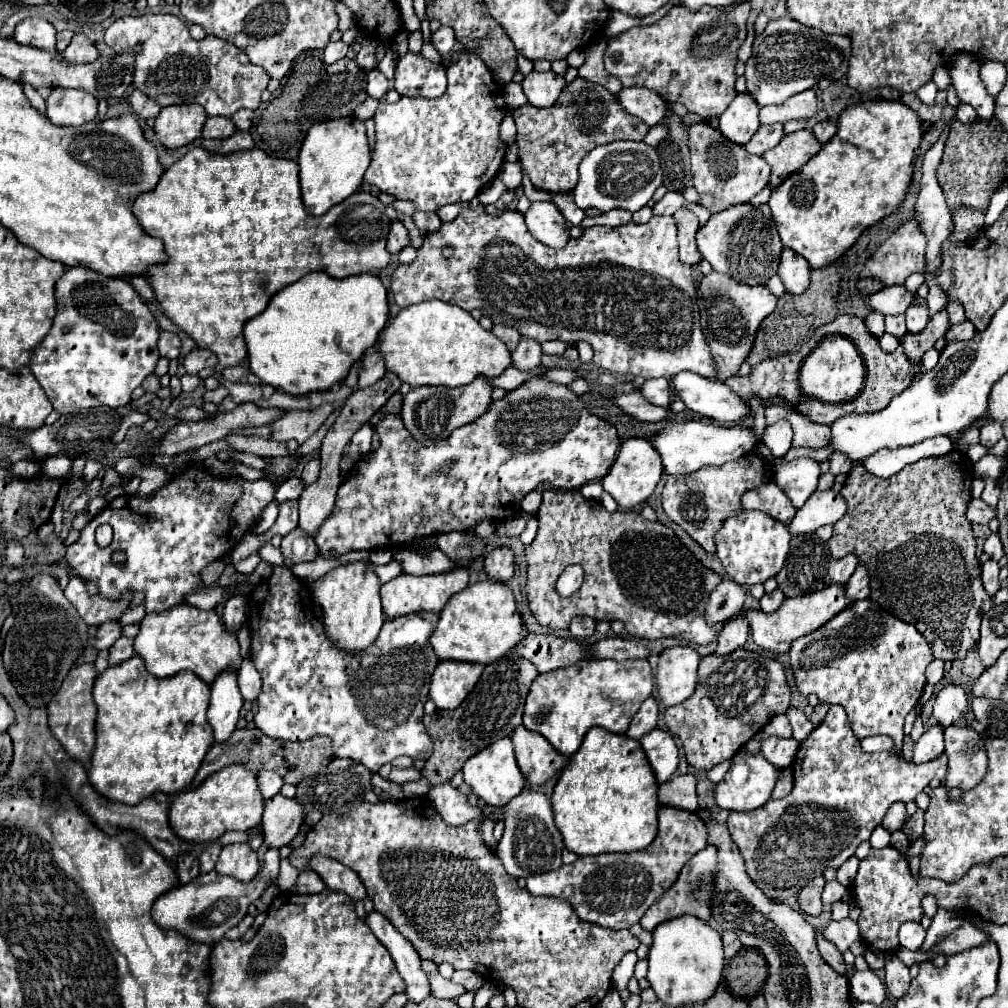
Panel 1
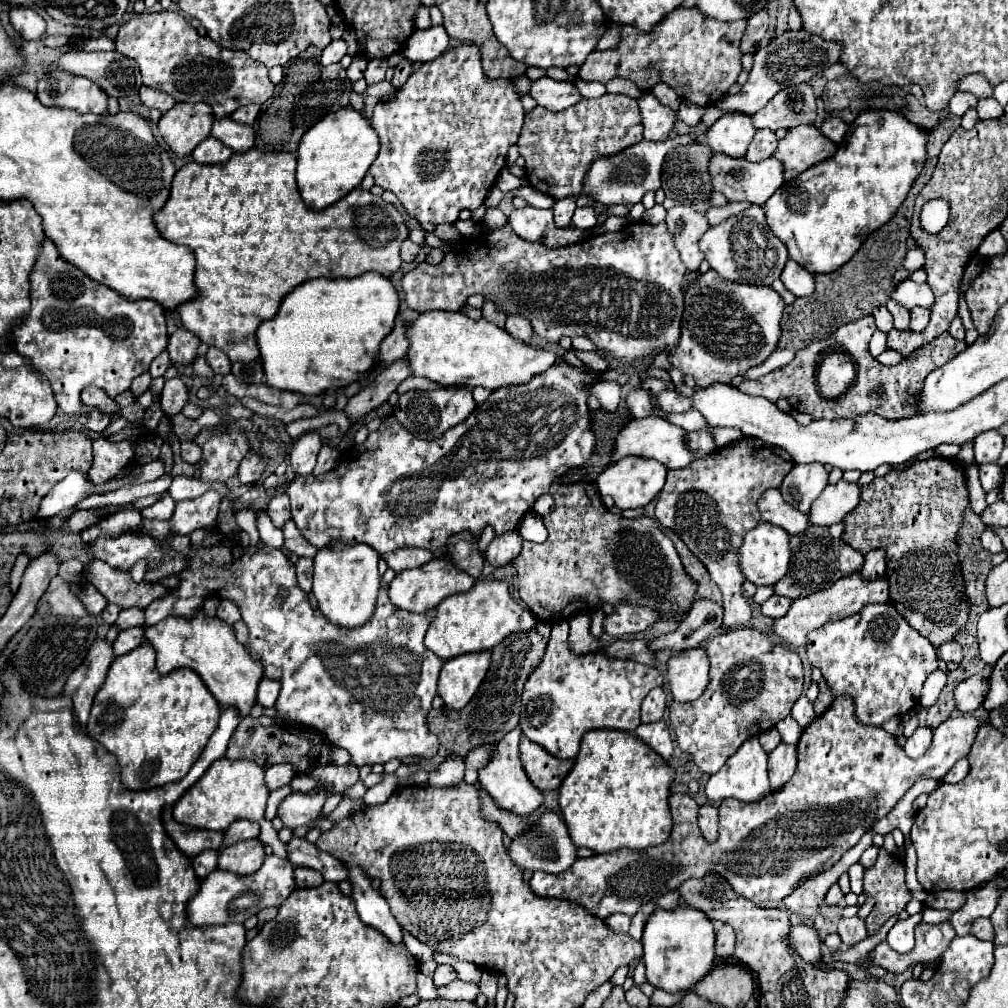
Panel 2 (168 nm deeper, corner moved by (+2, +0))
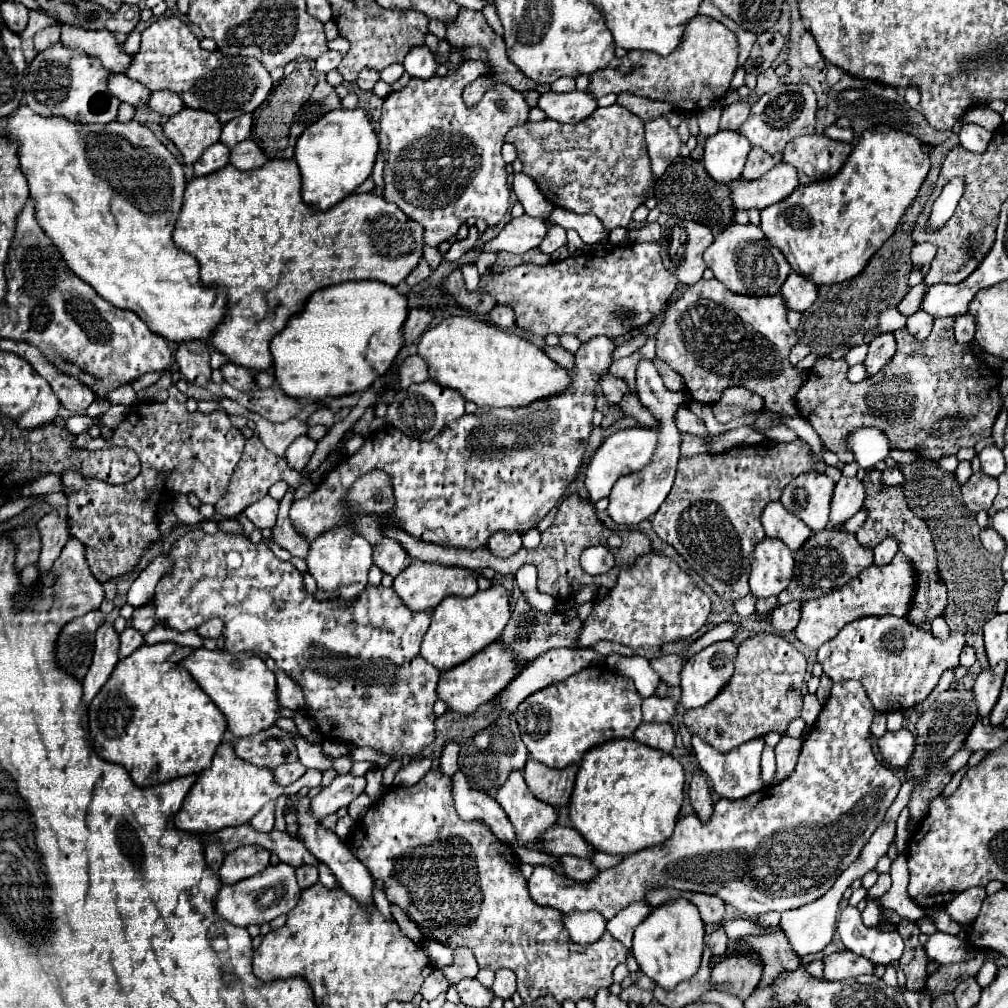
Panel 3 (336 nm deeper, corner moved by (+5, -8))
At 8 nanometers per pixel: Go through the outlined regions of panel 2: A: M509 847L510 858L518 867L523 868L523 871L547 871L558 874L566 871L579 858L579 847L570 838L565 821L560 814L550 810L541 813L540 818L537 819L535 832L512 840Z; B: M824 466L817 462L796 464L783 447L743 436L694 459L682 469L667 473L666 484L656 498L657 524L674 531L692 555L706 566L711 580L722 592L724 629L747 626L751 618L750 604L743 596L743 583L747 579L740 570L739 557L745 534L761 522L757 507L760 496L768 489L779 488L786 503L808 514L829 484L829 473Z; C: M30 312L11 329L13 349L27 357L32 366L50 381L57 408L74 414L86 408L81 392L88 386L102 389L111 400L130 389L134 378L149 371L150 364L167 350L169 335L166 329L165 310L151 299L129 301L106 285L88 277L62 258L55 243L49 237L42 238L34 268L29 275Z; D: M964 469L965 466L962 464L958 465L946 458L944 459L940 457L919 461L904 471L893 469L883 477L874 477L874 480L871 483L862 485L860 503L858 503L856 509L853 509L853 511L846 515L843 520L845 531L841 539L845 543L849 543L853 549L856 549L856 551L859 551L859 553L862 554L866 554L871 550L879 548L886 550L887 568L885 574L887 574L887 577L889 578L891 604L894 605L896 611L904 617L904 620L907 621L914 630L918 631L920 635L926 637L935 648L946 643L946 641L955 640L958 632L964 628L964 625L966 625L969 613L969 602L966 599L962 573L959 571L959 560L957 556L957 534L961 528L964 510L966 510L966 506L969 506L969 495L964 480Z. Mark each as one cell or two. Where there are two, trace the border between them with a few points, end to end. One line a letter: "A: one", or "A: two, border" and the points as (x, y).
A: one
B: two, border (796, 464), (785, 475), (779, 487)
C: one
D: one

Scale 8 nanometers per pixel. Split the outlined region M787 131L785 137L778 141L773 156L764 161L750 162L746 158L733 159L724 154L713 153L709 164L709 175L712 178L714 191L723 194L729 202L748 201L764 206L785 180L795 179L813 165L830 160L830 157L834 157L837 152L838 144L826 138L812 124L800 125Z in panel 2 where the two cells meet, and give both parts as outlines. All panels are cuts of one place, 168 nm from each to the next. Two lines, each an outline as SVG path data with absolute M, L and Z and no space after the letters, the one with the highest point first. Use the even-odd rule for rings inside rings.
M812 124L800 125L787 131L773 153L776 159L784 163L785 180L795 179L813 165L830 160L837 152L838 144L826 138Z
M713 153L709 164L715 192L723 194L729 202L748 201L764 206L773 193L785 182L784 163L774 156L760 162L750 162L746 158L733 159L724 154Z

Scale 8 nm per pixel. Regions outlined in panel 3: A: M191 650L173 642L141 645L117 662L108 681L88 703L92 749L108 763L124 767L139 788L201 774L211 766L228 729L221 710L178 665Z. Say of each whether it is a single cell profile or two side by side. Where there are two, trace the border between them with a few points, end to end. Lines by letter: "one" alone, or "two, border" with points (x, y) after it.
A: one

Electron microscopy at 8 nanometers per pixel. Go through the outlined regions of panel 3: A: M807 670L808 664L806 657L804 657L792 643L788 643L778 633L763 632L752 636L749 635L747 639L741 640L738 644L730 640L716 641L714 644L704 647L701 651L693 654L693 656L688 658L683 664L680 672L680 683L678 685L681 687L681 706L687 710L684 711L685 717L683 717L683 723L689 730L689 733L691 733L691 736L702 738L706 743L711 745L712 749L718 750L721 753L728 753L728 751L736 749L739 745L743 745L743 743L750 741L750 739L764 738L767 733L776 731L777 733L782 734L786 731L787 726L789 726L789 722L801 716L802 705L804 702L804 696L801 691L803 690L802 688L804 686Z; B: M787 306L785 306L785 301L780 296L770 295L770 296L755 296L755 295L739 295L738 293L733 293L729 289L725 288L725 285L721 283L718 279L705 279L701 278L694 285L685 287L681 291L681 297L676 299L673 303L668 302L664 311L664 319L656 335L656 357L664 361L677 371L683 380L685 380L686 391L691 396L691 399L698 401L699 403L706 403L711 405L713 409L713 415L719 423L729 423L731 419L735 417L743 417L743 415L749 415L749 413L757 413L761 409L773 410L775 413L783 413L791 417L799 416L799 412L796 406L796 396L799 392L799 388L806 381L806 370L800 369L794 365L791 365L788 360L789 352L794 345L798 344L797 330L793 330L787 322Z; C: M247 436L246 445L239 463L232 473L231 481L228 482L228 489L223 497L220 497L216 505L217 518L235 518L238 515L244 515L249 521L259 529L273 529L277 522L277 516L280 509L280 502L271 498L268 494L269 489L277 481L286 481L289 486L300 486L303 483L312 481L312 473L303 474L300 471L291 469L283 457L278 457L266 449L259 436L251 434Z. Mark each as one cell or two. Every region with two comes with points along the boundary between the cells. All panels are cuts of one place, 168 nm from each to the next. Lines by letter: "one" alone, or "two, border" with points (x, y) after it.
A: two, border (736, 644), (733, 671), (729, 679), (710, 701), (695, 709), (687, 710)
B: two, border (712, 406), (729, 386), (738, 385), (756, 392), (763, 399), (764, 407)
C: two, border (268, 494), (249, 504), (242, 513)

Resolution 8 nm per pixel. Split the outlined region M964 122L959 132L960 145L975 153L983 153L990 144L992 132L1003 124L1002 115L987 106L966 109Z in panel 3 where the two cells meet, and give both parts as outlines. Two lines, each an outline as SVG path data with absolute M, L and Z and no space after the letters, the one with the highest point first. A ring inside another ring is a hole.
M976 106L966 109L964 122L976 124L989 132L995 132L1003 124L1002 115L987 106Z
M965 123L958 136L963 148L975 153L983 153L987 148L987 144L990 144L992 132L976 124Z

